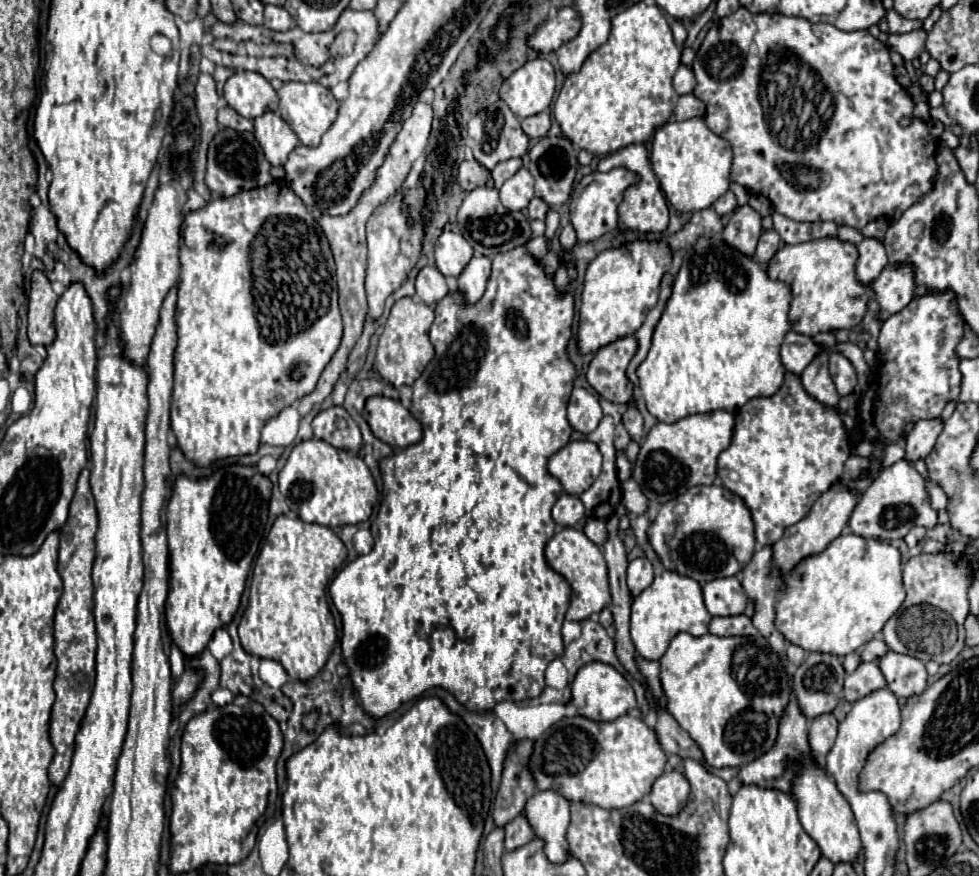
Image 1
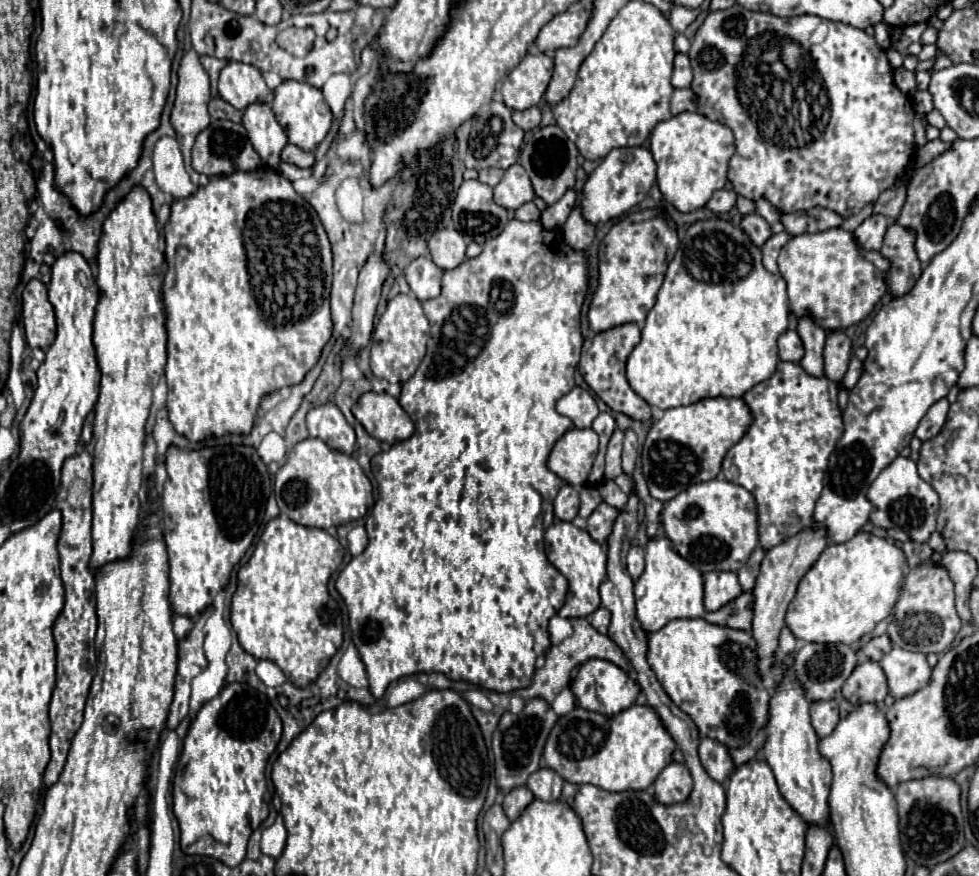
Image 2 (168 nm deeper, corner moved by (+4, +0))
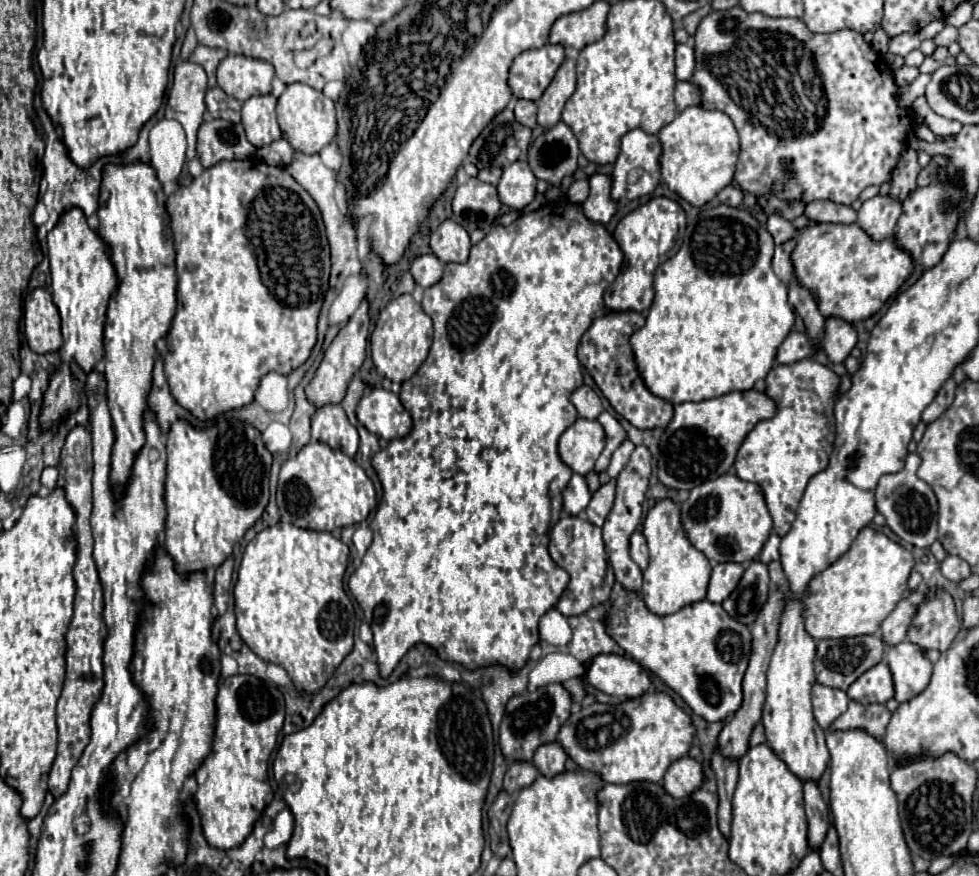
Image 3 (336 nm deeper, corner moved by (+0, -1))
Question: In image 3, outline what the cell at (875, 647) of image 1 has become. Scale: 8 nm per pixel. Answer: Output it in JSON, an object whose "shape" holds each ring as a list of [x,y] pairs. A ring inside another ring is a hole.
{"shape":[[[913,591],[907,597],[903,597],[899,601],[899,605],[895,607],[895,611],[883,621],[881,625],[881,639],[885,641],[887,647],[893,647],[897,643],[901,643],[905,639],[907,627],[911,623],[911,617],[917,609],[917,605],[925,599],[925,595],[921,591]]]}

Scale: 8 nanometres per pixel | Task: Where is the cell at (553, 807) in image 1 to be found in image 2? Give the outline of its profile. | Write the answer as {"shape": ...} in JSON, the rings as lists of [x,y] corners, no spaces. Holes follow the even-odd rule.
{"shape":[[[539,768],[537,772],[533,772],[529,776],[527,784],[529,784],[529,790],[535,794],[535,798],[541,798],[541,800],[559,800],[561,798],[563,778],[551,768]]]}

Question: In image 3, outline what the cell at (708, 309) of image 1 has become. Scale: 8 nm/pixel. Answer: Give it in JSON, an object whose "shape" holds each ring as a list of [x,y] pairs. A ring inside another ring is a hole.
{"shape":[[[717,205],[717,207],[703,207],[699,209],[699,219],[697,225],[693,227],[693,231],[685,237],[681,249],[667,259],[657,271],[655,271],[655,301],[647,313],[647,321],[645,325],[633,333],[631,337],[631,349],[635,355],[635,365],[637,371],[645,383],[645,387],[655,395],[661,397],[665,401],[669,401],[671,405],[677,403],[685,403],[685,401],[705,401],[705,399],[713,399],[731,391],[749,391],[759,379],[765,379],[769,369],[775,363],[775,355],[779,345],[783,343],[783,339],[789,335],[793,321],[795,321],[795,313],[793,307],[787,301],[787,285],[783,281],[777,279],[777,275],[771,269],[771,257],[773,257],[773,237],[765,231],[765,227],[759,223],[757,217],[753,217],[747,209],[743,207],[727,207],[727,205]]]}

